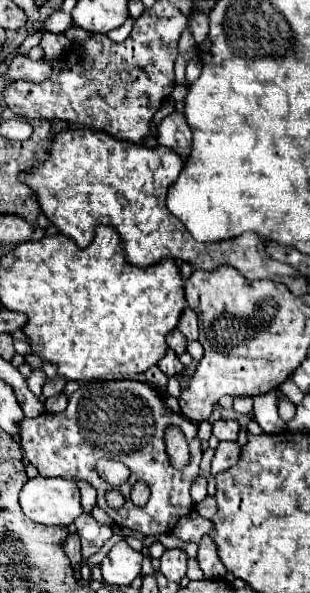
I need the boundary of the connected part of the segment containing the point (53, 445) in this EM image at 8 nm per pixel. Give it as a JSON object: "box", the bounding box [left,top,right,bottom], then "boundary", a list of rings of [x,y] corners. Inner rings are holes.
{"box":[21,380,201,536],"boundary":[[[93,380],[83,382],[79,390],[69,398],[67,410],[61,414],[43,412],[37,418],[25,418],[21,422],[21,448],[25,458],[39,470],[41,476],[65,478],[73,482],[87,482],[97,490],[97,506],[103,508],[117,526],[137,530],[145,536],[157,536],[171,532],[179,518],[193,510],[193,500],[189,496],[191,484],[199,476],[201,448],[197,438],[197,426],[187,418],[171,412],[163,398],[145,382],[137,380]],[[169,426],[177,426],[189,444],[189,464],[179,470],[171,464],[165,448],[165,432]],[[101,458],[119,458],[129,470],[131,476],[125,484],[119,486],[123,492],[125,506],[121,510],[111,510],[105,502],[105,492],[111,488],[97,474],[97,460]],[[135,482],[145,482],[151,490],[149,502],[139,508],[129,500],[131,486]]]}

